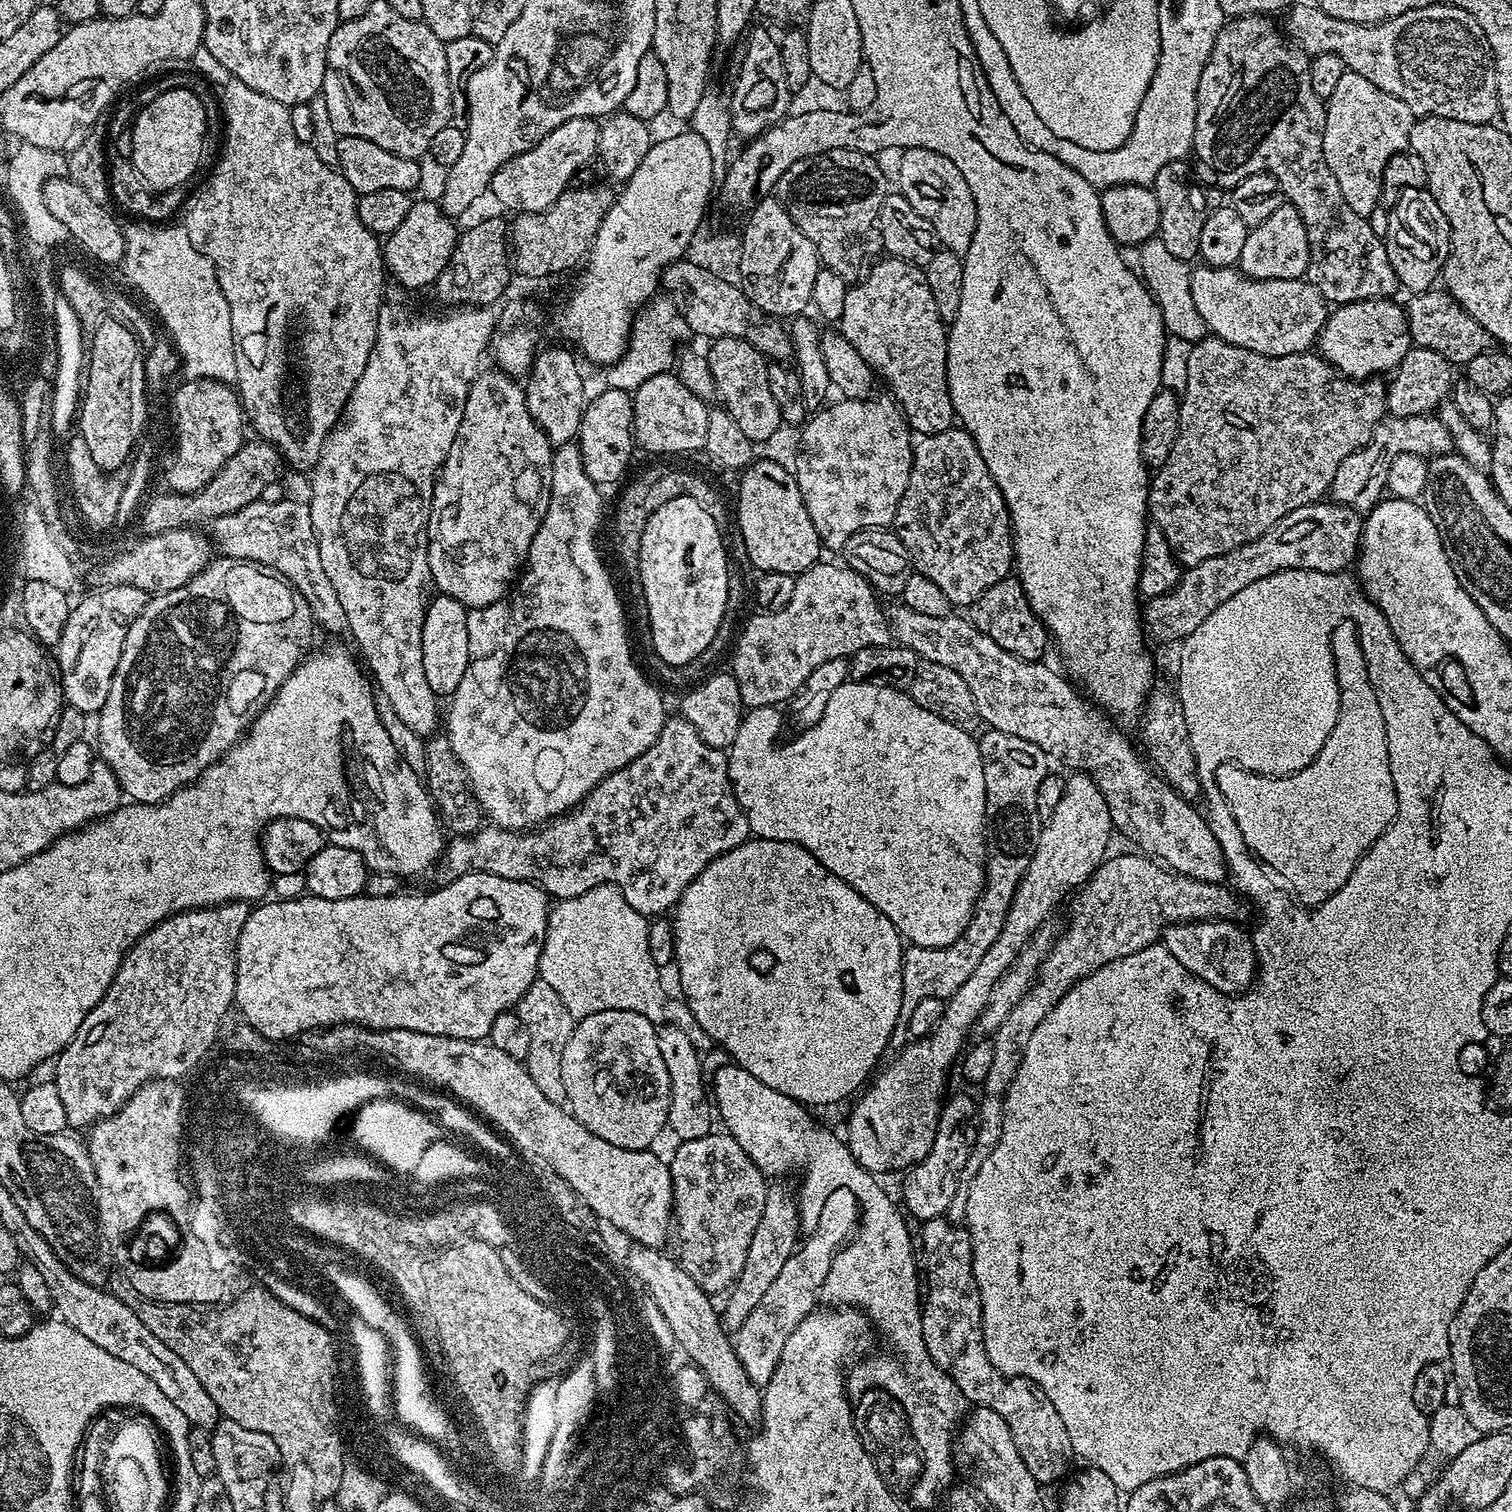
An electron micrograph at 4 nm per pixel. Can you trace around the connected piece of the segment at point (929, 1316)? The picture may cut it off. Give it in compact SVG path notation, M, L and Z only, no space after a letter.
M939 1216L920 1225L918 1248L922 1253L922 1276L926 1281L920 1317L926 1350L932 1361L954 1378L954 1386L962 1390L969 1405L994 1410L994 1414L1000 1415L1002 1422L1010 1426L1014 1446L1018 1446L1018 1454L1022 1454L1026 1470L1034 1474L1040 1485L1063 1481L1074 1461L1070 1434L1066 1434L1066 1426L1058 1410L1054 1410L1054 1402L1050 1402L1037 1384L1021 1376L1003 1376L994 1362L990 1362L988 1349L984 1346L978 1282L974 1282L972 1239L967 1227L957 1224Z

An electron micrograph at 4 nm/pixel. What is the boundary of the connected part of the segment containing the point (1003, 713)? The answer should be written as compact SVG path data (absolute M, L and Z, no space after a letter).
M903 602L889 604L892 605L887 605L886 615L888 625L892 628L893 641L901 648L914 650L920 660L938 662L954 670L970 686L980 719L985 725L988 724L991 731L1014 734L1014 738L1026 738L1026 742L1034 742L1034 746L1042 749L1053 761L1061 760L1068 770L1079 770L1091 776L1110 806L1113 829L1118 830L1119 835L1121 832L1126 839L1133 840L1143 855L1151 856L1173 872L1181 872L1195 880L1211 884L1225 883L1230 869L1218 838L1214 838L1210 830L1205 813L1195 803L1184 800L1173 788L1169 788L1168 781L1153 771L1141 749L1132 745L1131 738L1122 729L1115 728L1104 717L1107 715L1095 703L1085 699L1070 680L1059 671L1056 673L1054 669L1047 668L1044 662L1020 660L1014 654L1002 650L994 638L986 638L986 634L979 632L971 619L964 617L963 620L957 614L929 618L926 614L918 614L918 610L910 610Z

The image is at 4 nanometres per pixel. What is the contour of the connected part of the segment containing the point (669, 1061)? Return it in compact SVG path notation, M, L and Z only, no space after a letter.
M661 1024L657 1027L658 1051L662 1054L662 1062L666 1062L666 1074L670 1074L670 1110L668 1111L667 1131L673 1132L677 1141L683 1142L707 1136L714 1128L714 1104L706 1087L706 1072L700 1069L701 1053L690 1042L686 1030L678 1030L673 1024Z

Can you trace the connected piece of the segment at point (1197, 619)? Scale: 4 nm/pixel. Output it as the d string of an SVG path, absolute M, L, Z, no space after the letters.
M1317 502L1288 512L1274 526L1270 526L1266 534L1254 538L1254 542L1246 542L1226 554L1218 554L1218 558L1206 558L1206 562L1185 567L1174 590L1143 605L1144 631L1160 644L1175 645L1194 634L1194 630L1198 630L1198 626L1202 626L1206 618L1210 618L1210 614L1226 602L1226 598L1234 598L1238 590L1246 590L1246 586L1250 586L1250 582L1258 582L1258 578L1270 578L1270 574L1284 568L1345 571L1349 567L1347 564L1357 559L1363 533L1361 513L1351 506Z

